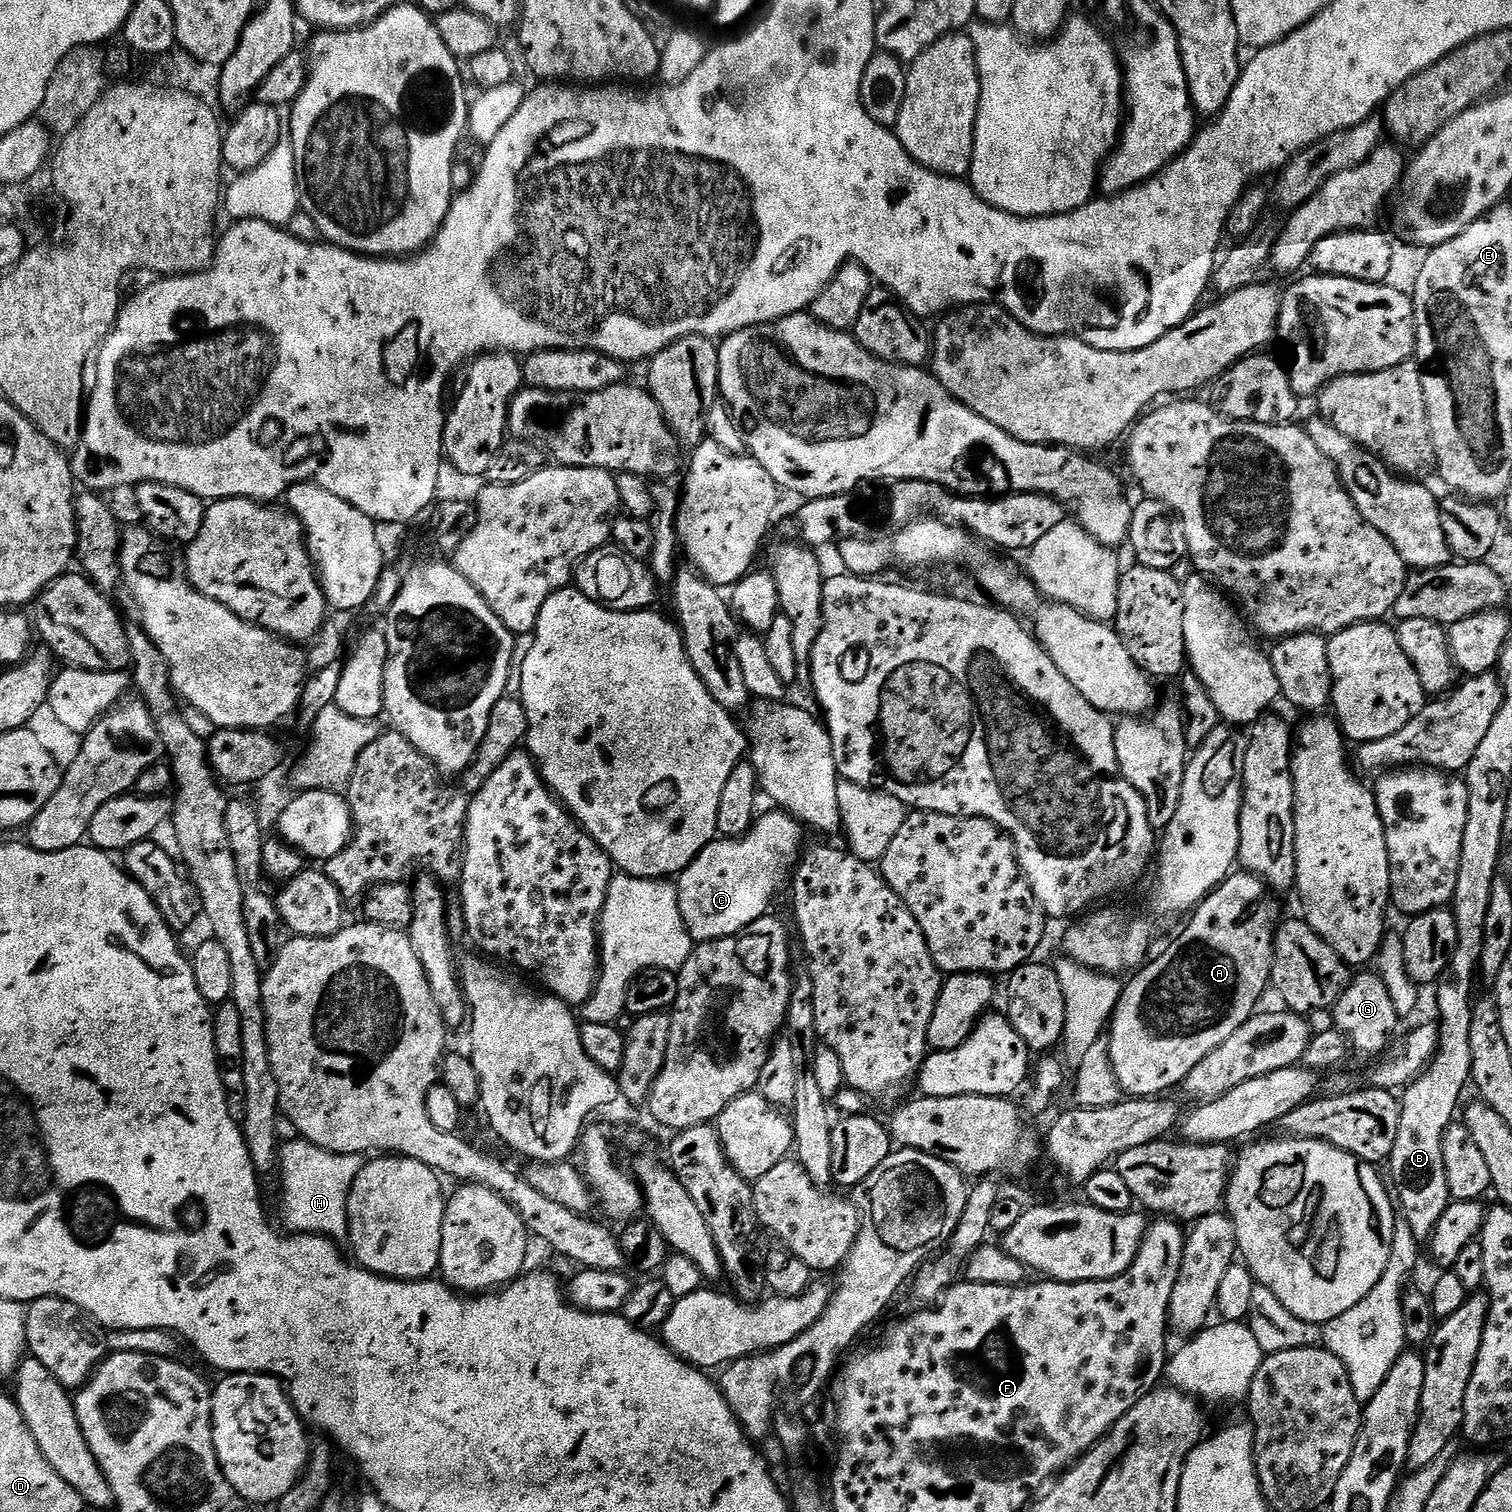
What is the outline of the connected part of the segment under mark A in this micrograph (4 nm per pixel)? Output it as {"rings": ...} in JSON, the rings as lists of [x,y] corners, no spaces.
{"rings":[[[1236,870],[1229,874],[1217,888],[1212,889],[1199,904],[1196,905],[1194,911],[1187,917],[1188,925],[1180,932],[1180,937],[1161,954],[1157,960],[1149,959],[1131,977],[1133,978],[1129,984],[1123,985],[1120,1001],[1116,1007],[1116,1011],[1112,1013],[1110,1021],[1110,1031],[1107,1033],[1106,1043],[1108,1045],[1108,1057],[1112,1063],[1114,1074],[1120,1083],[1121,1093],[1127,1094],[1129,1097],[1147,1096],[1149,1098],[1159,1097],[1164,1094],[1167,1088],[1172,1088],[1183,1083],[1185,1077],[1188,1076],[1190,1070],[1194,1068],[1202,1060],[1206,1058],[1206,1054],[1210,1054],[1210,1050],[1214,1050],[1218,1046],[1222,1046],[1222,1042],[1226,1042],[1226,1038],[1230,1038],[1230,1034],[1234,1034],[1234,1030],[1238,1030],[1238,1026],[1242,1026],[1257,1011],[1260,999],[1264,996],[1264,991],[1269,991],[1270,981],[1272,979],[1272,957],[1274,955],[1274,937],[1278,927],[1278,919],[1280,908],[1276,905],[1277,897],[1273,895],[1267,884],[1254,876],[1250,872]]]}

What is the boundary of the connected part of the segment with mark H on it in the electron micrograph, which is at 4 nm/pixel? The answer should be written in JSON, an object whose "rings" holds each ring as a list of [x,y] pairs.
{"rings":[[[295,1138],[278,1148],[280,1172],[280,1216],[289,1233],[326,1236],[333,1242],[348,1238],[348,1195],[362,1163],[359,1155],[339,1156],[314,1146],[303,1138]]]}

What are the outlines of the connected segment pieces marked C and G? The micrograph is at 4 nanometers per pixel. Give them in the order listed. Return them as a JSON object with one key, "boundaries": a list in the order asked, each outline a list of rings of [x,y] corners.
{"boundaries":[[[[771,810],[765,816],[757,815],[744,835],[735,838],[716,838],[695,856],[679,873],[676,884],[677,902],[688,935],[693,941],[717,940],[733,936],[750,926],[759,916],[769,911],[768,903],[780,887],[789,883],[790,877],[802,855],[800,843],[804,840],[805,829],[799,820],[783,810]]],[[[1360,970],[1351,977],[1343,994],[1332,1005],[1332,1022],[1334,1027],[1347,1038],[1349,1045],[1368,1056],[1379,1057],[1389,1051],[1393,1043],[1392,1035],[1396,1027],[1402,1024],[1402,1017],[1396,1012],[1386,983],[1375,970]]]]}

